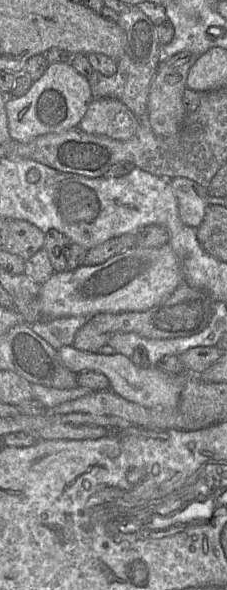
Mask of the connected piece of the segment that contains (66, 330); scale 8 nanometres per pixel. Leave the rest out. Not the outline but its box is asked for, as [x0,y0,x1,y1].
[31,316,87,350]

